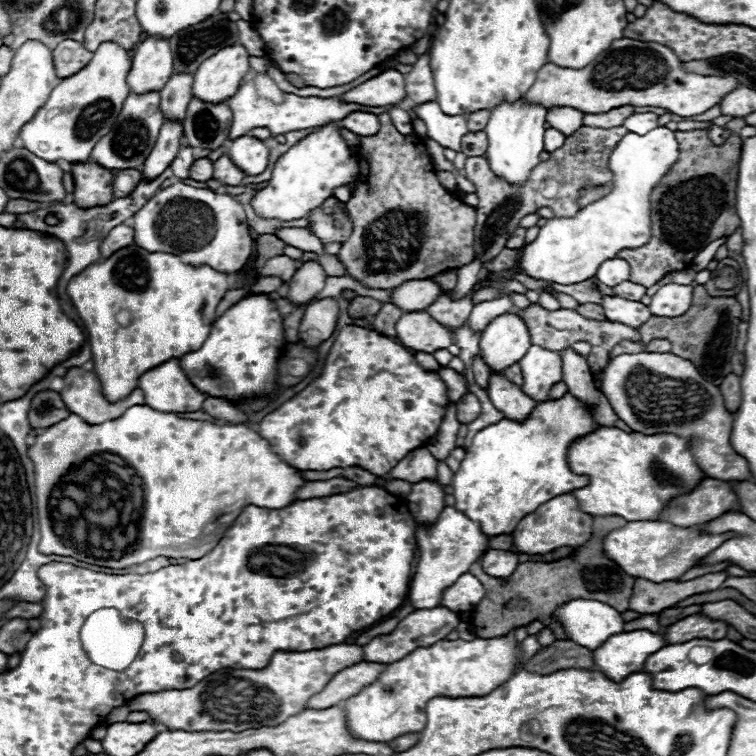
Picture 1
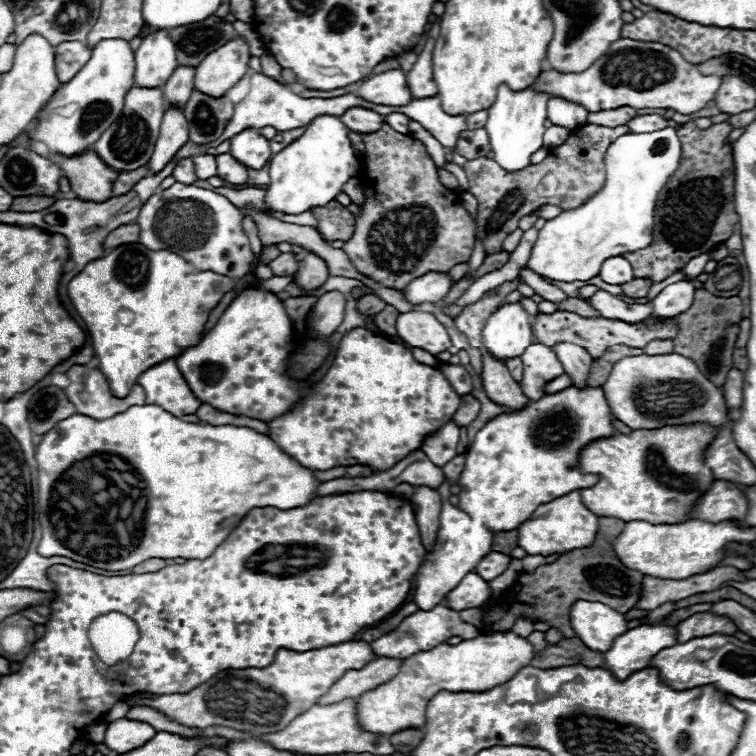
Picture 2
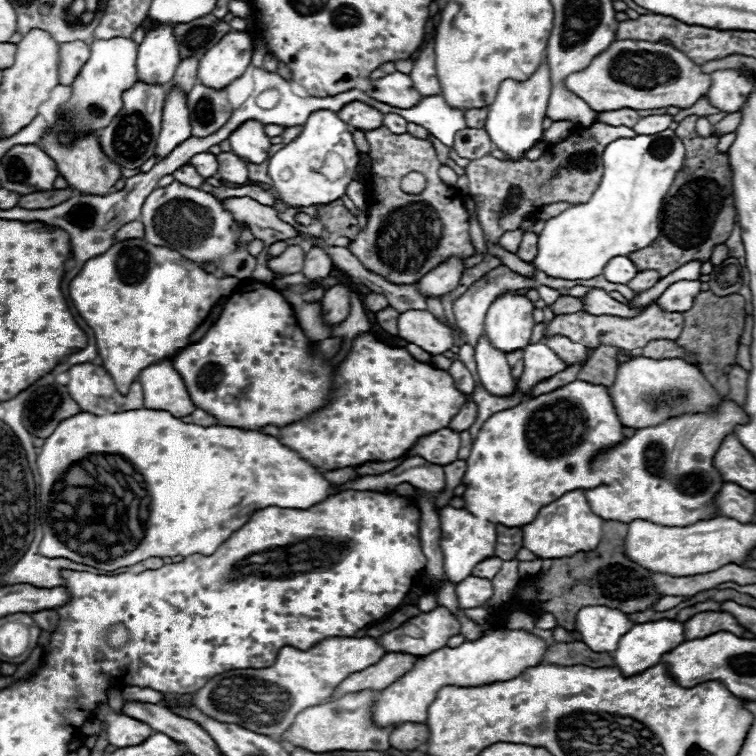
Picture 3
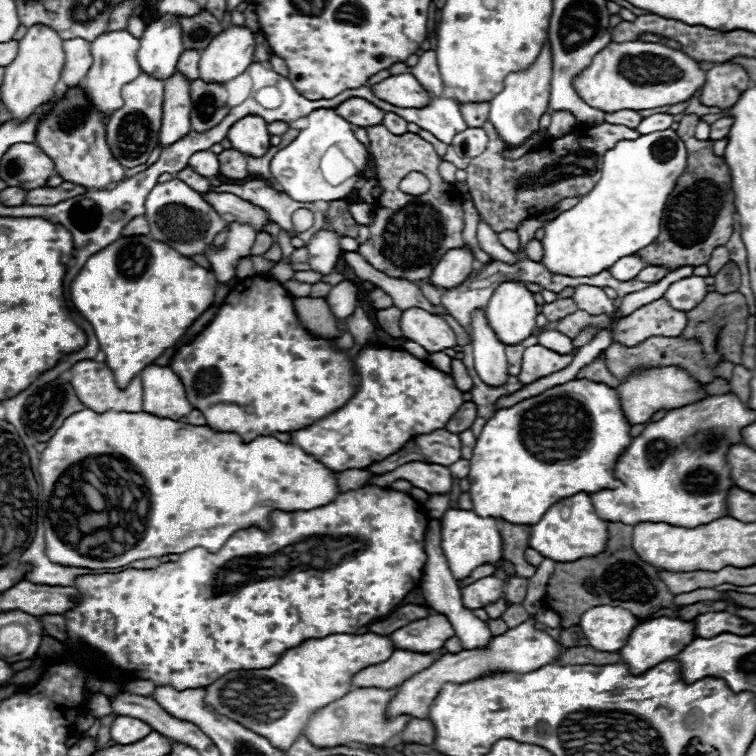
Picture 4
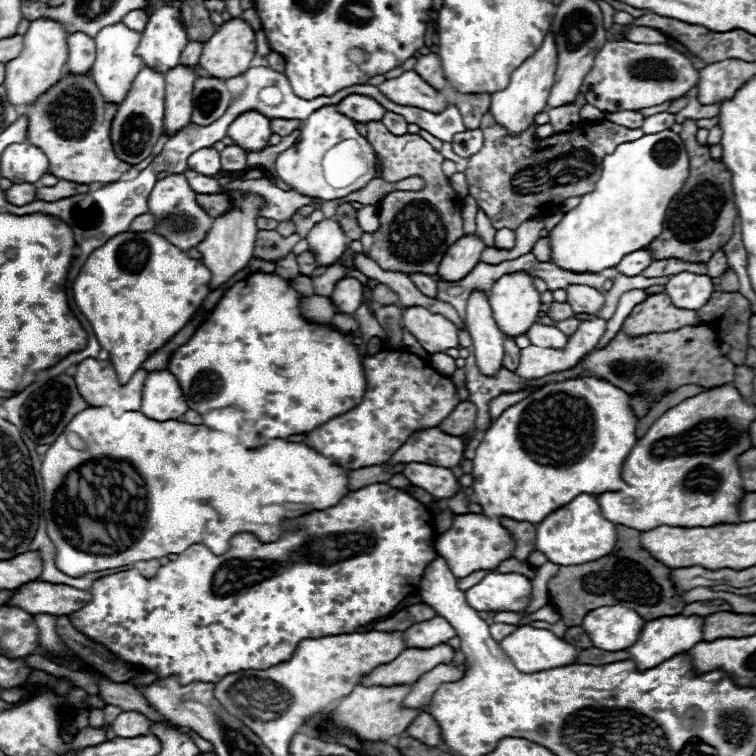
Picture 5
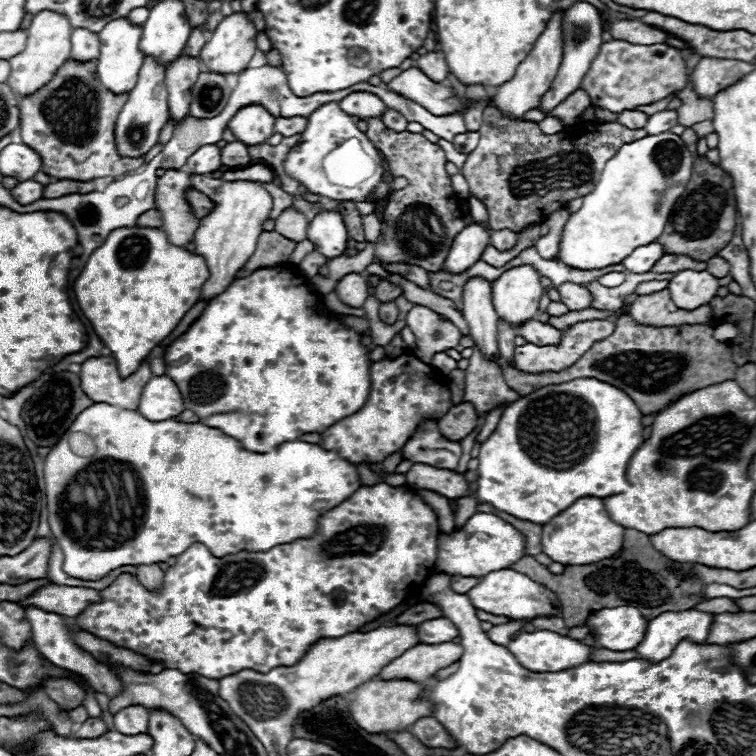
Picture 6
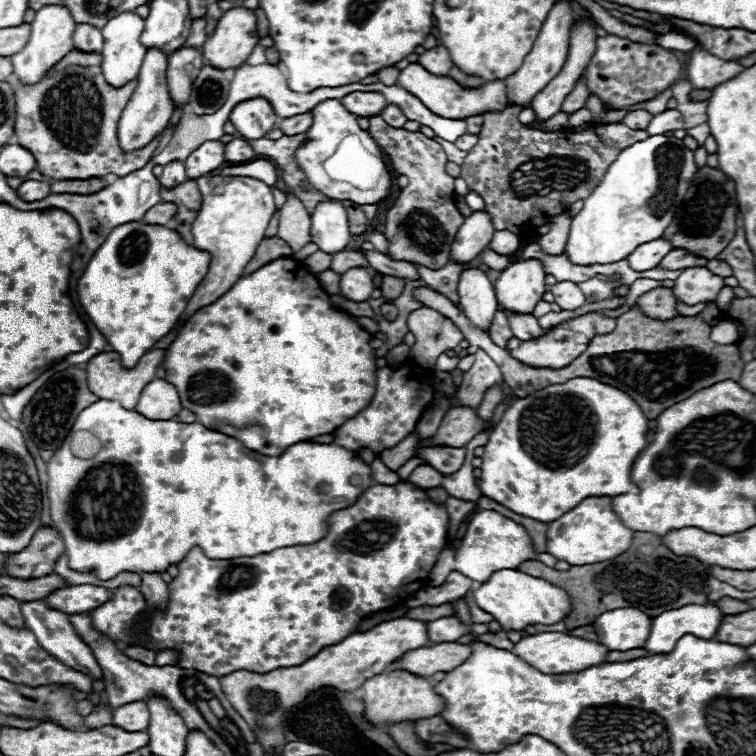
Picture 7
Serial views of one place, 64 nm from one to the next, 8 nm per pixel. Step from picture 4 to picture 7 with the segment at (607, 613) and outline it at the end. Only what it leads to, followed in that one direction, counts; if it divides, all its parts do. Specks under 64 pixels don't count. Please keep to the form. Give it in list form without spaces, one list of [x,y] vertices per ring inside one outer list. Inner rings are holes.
[[[616,608],[598,616],[592,626],[600,644],[608,646],[610,650],[626,652],[646,644],[652,628],[652,618],[636,608]]]

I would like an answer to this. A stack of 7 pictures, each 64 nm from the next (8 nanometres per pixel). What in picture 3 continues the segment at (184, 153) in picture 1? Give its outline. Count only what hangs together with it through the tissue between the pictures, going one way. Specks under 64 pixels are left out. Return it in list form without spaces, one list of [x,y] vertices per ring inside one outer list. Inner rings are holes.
[[[186,164],[184,168],[178,168],[172,176],[174,176],[174,180],[178,180],[182,184],[188,184],[188,186],[194,186],[194,188],[200,188],[204,184],[204,178],[190,164]]]

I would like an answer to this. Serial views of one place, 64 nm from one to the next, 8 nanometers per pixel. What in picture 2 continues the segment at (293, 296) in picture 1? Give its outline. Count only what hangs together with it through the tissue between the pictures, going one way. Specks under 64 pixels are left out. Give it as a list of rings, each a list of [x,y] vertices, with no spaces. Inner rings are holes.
[[[308,254],[300,262],[300,268],[294,276],[296,276],[296,284],[300,284],[302,288],[316,290],[328,280],[328,264],[320,256]]]

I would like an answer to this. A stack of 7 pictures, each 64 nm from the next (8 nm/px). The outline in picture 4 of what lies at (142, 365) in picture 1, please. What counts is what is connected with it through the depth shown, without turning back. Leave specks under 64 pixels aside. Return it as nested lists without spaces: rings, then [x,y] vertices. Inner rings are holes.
[[[120,236],[100,252],[92,254],[70,284],[74,306],[92,324],[100,350],[106,352],[106,364],[114,372],[116,384],[126,388],[130,380],[156,360],[166,348],[174,346],[186,328],[212,304],[218,282],[214,274],[194,260],[182,256],[166,242],[156,242],[148,236]]]

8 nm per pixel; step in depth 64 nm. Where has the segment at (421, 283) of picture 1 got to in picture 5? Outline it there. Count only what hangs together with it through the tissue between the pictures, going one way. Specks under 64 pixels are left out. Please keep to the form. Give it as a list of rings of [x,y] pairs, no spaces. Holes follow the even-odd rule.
[[[478,234],[462,236],[444,254],[444,260],[440,262],[438,276],[444,278],[444,280],[464,278],[480,262],[480,254],[482,254],[484,248],[486,246],[484,246],[484,242],[482,242],[482,238]]]

